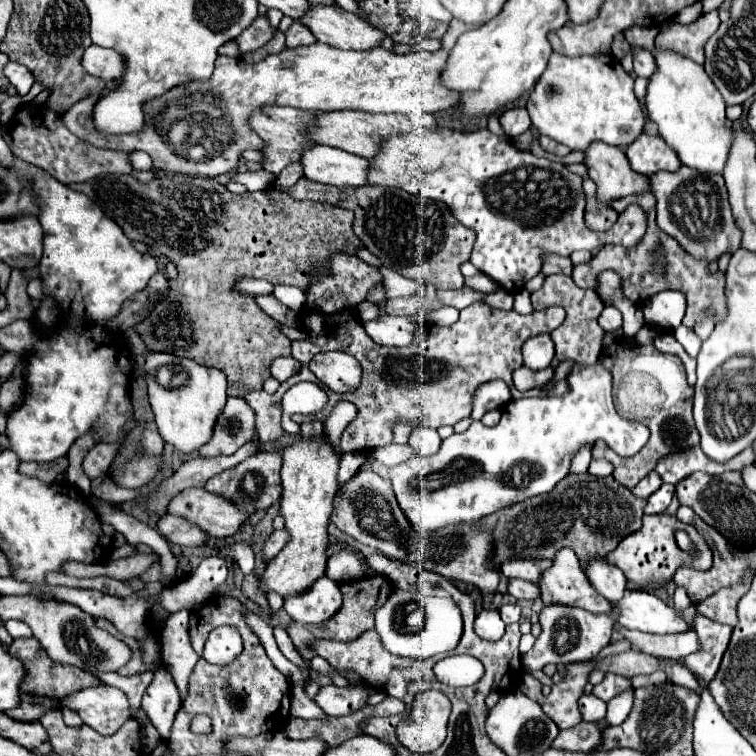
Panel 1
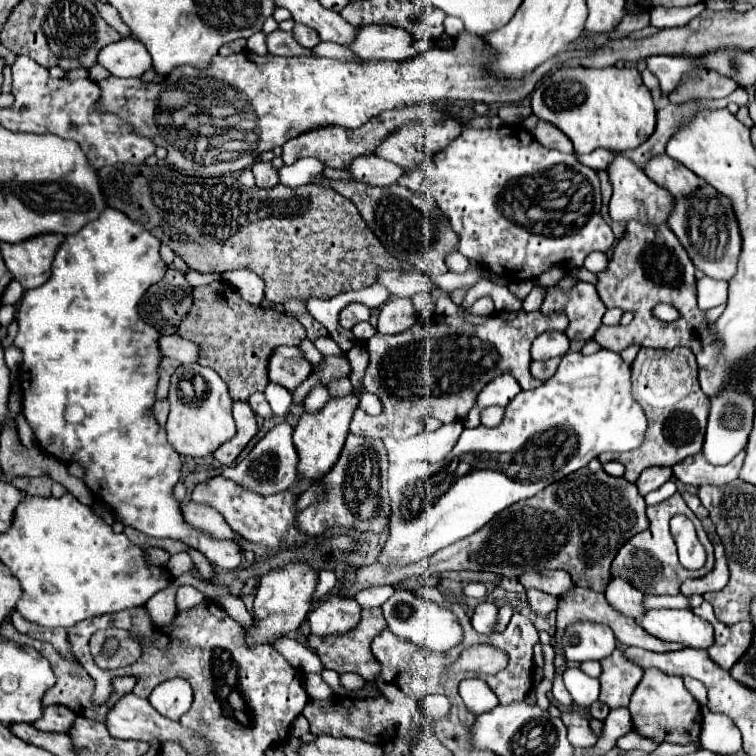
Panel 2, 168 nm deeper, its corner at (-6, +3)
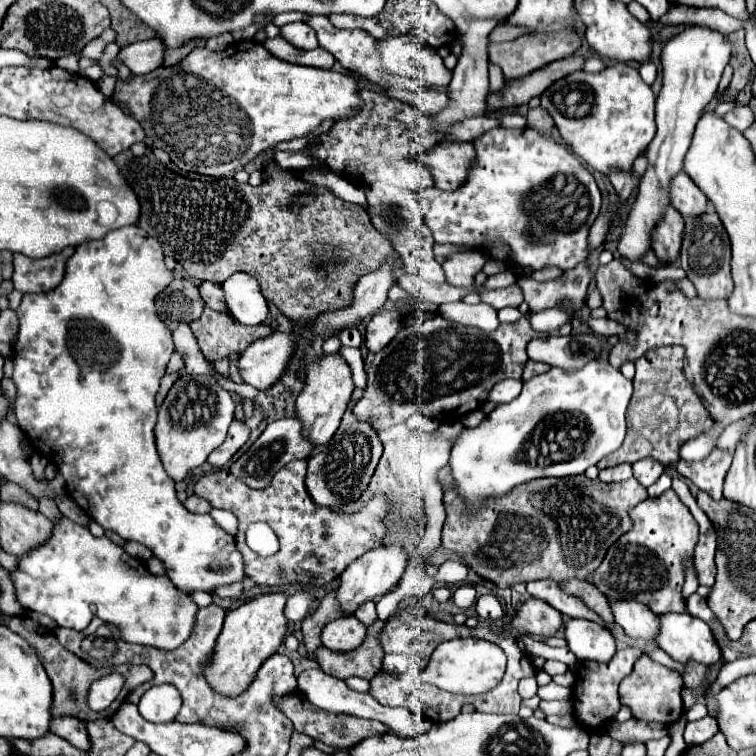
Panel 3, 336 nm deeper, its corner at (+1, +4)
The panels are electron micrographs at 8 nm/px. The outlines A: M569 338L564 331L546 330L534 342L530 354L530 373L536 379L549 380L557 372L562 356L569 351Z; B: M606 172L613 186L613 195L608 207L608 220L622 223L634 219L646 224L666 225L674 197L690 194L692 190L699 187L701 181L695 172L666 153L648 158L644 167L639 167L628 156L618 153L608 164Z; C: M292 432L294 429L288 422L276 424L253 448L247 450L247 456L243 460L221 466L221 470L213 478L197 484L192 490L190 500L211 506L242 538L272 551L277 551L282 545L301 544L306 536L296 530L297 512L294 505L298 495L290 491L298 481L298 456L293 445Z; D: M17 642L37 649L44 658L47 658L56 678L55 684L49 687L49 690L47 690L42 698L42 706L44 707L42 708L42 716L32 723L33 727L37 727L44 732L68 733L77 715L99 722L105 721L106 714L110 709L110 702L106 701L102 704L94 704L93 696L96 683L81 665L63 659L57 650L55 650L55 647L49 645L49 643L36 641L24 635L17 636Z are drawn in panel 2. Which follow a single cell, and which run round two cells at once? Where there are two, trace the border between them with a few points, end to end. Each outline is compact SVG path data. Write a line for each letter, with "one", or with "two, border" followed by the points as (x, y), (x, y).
A: two, border (561, 357), (556, 356), (546, 360), (532, 361)
B: two, border (642, 167), (641, 169), (649, 178), (661, 185), (673, 197)
C: two, border (218, 472), (226, 478), (233, 479), (245, 489), (261, 495), (289, 490)
D: two, border (43, 706), (61, 704), (76, 715)

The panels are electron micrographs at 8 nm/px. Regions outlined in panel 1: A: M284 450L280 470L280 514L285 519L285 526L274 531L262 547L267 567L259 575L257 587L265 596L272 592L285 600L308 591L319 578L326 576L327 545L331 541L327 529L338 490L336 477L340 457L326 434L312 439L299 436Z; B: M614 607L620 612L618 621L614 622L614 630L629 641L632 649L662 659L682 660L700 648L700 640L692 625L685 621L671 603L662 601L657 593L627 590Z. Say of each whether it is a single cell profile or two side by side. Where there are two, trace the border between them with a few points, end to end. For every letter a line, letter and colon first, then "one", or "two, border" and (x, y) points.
A: two, border (285, 527), (289, 536), (288, 540), (271, 560), (265, 562)
B: two, border (617, 622), (624, 628), (641, 630), (651, 634), (683, 632), (691, 627)

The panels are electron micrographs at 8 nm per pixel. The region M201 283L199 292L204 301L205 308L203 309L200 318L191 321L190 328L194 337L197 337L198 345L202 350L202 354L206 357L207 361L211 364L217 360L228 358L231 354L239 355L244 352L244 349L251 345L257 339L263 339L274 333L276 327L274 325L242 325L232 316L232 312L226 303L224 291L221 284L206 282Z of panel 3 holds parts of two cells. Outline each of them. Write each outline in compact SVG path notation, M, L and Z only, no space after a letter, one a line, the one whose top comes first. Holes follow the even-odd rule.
M206 281L203 282L204 283L201 283L199 286L199 292L202 296L205 307L209 307L209 309L213 309L213 311L217 311L218 313L222 313L233 318L232 312L226 303L226 298L221 284Z
M209 307L203 309L200 318L191 321L190 328L197 337L202 354L211 364L231 354L241 354L253 341L268 337L276 329L274 325L242 325Z

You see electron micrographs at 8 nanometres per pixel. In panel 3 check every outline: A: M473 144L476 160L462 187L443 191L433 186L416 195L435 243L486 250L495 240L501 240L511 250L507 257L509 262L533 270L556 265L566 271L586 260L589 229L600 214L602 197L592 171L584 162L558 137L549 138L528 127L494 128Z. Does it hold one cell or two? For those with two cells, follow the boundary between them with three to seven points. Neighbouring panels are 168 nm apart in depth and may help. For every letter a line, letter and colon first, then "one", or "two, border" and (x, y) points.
A: one

